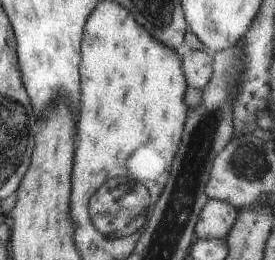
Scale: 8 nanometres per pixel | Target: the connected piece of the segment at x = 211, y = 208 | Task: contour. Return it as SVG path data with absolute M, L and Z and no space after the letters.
M210 198L198 216L196 239L225 238L234 227L238 214L239 209L230 203Z

